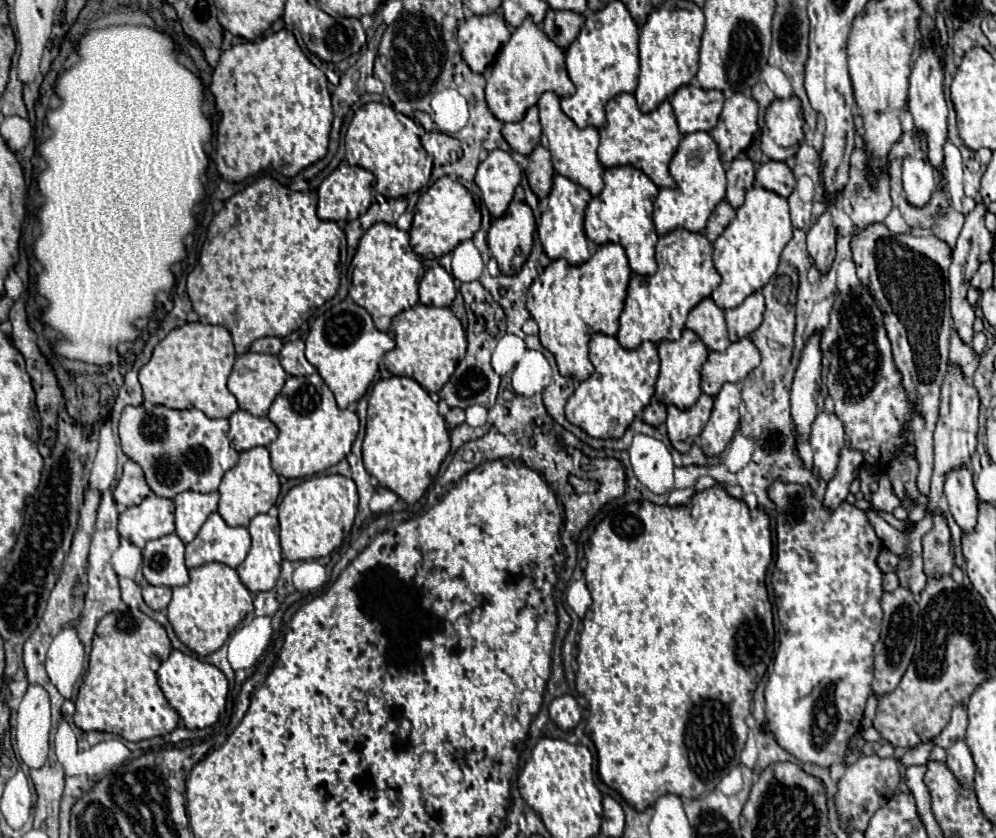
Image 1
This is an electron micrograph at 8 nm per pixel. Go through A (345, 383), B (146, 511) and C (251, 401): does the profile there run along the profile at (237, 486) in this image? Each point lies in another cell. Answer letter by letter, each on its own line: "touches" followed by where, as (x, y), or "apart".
A: apart
B: apart
C: apart

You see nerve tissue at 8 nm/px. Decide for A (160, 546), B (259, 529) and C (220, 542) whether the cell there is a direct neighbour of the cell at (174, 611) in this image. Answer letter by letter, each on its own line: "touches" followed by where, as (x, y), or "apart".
A: touches (186, 583)
B: touches (243, 583)
C: touches (214, 561)

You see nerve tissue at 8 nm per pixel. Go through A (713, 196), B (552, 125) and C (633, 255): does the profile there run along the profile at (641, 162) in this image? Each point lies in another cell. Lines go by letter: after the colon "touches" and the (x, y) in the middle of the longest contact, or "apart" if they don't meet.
A: touches (669, 172)
B: touches (597, 150)
C: touches (637, 169)

